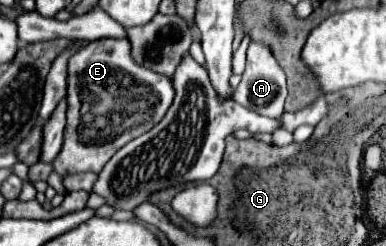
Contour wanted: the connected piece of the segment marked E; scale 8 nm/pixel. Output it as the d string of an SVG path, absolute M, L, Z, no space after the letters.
M101 38L89 42L85 48L81 48L75 56L69 60L69 86L67 86L67 128L65 128L65 144L61 154L53 160L53 174L49 176L49 186L53 186L57 192L65 192L61 178L65 174L79 174L79 172L101 172L101 168L107 164L107 160L127 142L133 138L149 132L169 110L169 104L173 100L173 86L171 78L155 76L153 70L141 68L139 64L133 64L129 56L129 40L127 38Z

